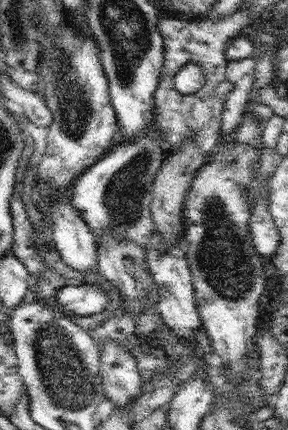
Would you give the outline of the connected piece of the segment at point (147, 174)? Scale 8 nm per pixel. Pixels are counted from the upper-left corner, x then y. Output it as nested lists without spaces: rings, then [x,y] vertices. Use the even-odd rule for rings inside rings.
[[[150,131],[136,143],[124,141],[96,161],[89,169],[75,178],[71,191],[72,205],[84,219],[89,231],[94,233],[97,243],[104,243],[104,233],[112,233],[118,241],[130,241],[146,248],[148,239],[155,231],[151,215],[153,181],[164,161],[160,147],[161,138]]]

